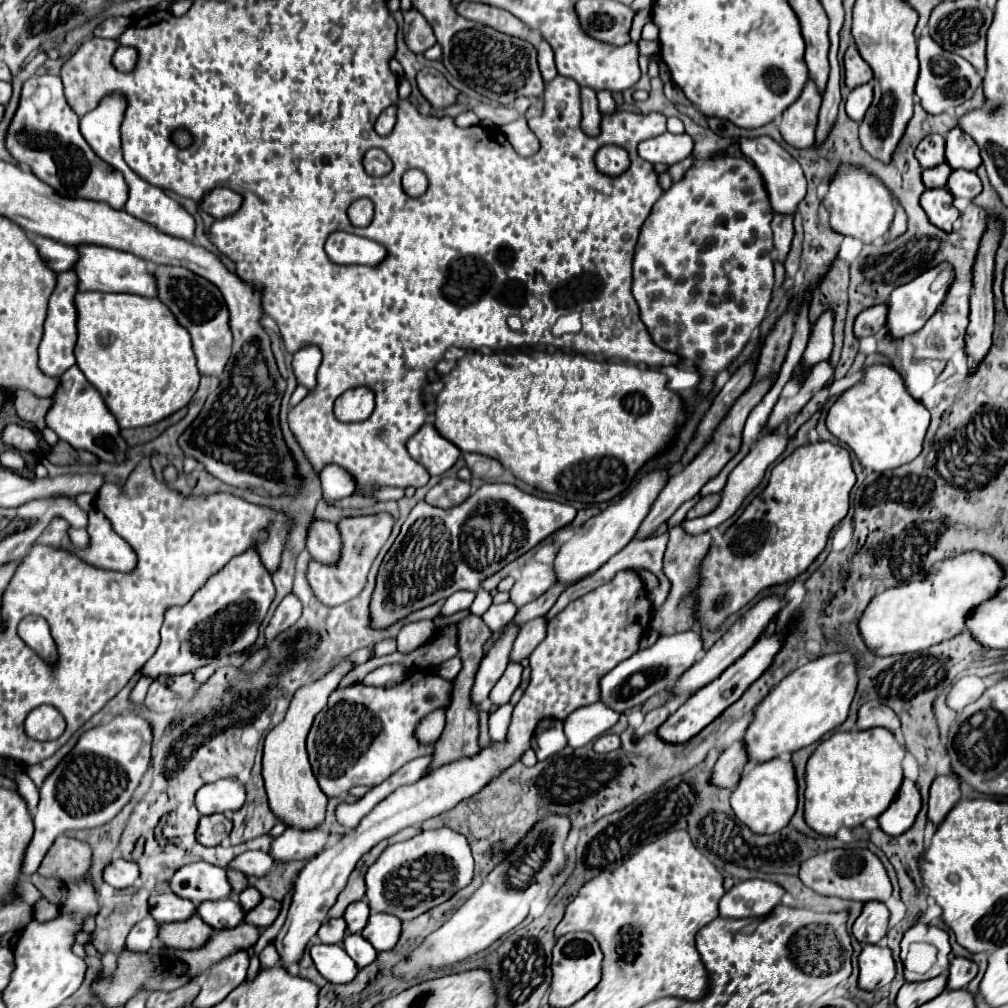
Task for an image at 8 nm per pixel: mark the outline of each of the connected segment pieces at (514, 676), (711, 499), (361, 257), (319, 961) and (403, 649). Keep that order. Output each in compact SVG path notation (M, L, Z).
M511 662L505 670L505 674L497 680L497 684L493 686L491 694L489 694L489 700L493 706L503 706L509 702L509 698L513 696L515 688L519 686L521 682L521 672L523 672L523 666L517 664L517 662Z
M709 494L709 496L703 496L703 498L687 512L687 520L697 518L697 516L705 516L705 514L713 512L713 508L717 508L719 500L721 500L721 494Z
M333 232L325 242L325 252L335 264L369 264L375 266L385 258L385 248L347 232Z
M315 944L311 946L311 958L315 968L333 984L347 984L359 972L357 964L349 958L341 944Z
M419 620L419 622L405 624L401 628L401 632L397 634L397 650L401 654L409 654L409 652L421 648L431 638L433 630L435 630L433 620Z

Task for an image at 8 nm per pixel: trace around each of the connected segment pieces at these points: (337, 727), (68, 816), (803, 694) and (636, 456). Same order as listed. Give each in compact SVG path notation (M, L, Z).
M409 670L407 678L391 688L353 684L337 688L327 706L317 714L307 738L309 762L321 790L329 796L341 796L351 786L373 788L397 772L403 764L433 752L433 744L421 744L415 736L417 724L431 708L449 708L453 682L437 676L433 670Z
M119 714L113 722L87 730L73 752L47 776L41 786L39 810L35 816L35 834L25 852L23 874L37 872L45 852L57 836L69 830L97 828L107 824L131 800L143 774L149 768L153 746L153 728L143 716Z
M833 652L801 666L775 686L759 704L745 734L749 760L765 762L785 752L795 752L821 740L823 734L841 726L857 692L857 662L851 652Z
M535 350L535 352L493 352L493 354L465 354L457 360L457 366L441 376L443 390L435 398L435 428L437 432L447 438L451 444L455 444L461 452L477 452L485 454L489 458L499 460L505 468L509 468L515 478L523 480L525 484L539 488L547 494L557 494L567 500L577 500L583 504L599 504L607 502L619 494L623 494L635 480L639 468L653 458L657 452L665 450L665 446L671 442L671 436L675 434L677 426L683 422L683 404L681 398L667 388L667 376L663 376L657 370L639 368L633 364L613 364L613 362L595 362L581 354L561 354L559 350L547 352L547 350Z

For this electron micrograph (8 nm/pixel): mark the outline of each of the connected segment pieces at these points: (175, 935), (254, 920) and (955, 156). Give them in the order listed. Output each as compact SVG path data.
M193 914L189 920L183 920L183 922L161 924L157 938L169 948L195 950L201 944L205 944L211 934L213 934L213 928L209 928L197 914Z
M263 898L261 904L257 904L257 908L251 908L249 912L245 912L245 922L265 928L277 918L279 910L281 910L281 902L277 902L273 898Z
M953 128L945 138L945 162L951 170L975 170L981 164L977 144L961 128Z

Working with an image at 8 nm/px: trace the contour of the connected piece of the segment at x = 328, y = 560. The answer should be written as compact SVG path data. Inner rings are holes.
M323 520L311 524L309 536L307 536L307 550L321 564L327 564L327 566L337 564L341 556L341 534L337 526Z

